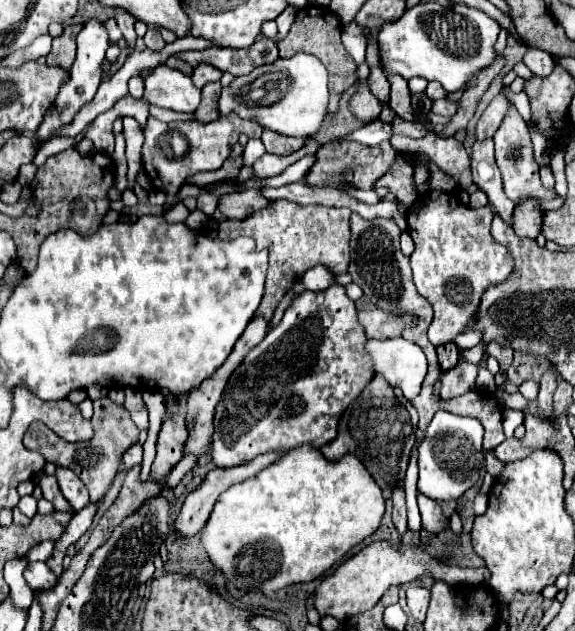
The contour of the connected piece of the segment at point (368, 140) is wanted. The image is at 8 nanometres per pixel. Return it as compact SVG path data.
M376 120L365 125L360 130L354 130L339 138L338 142L360 141L364 142L365 145L376 146L382 141L390 140L392 135L392 126L390 124Z

